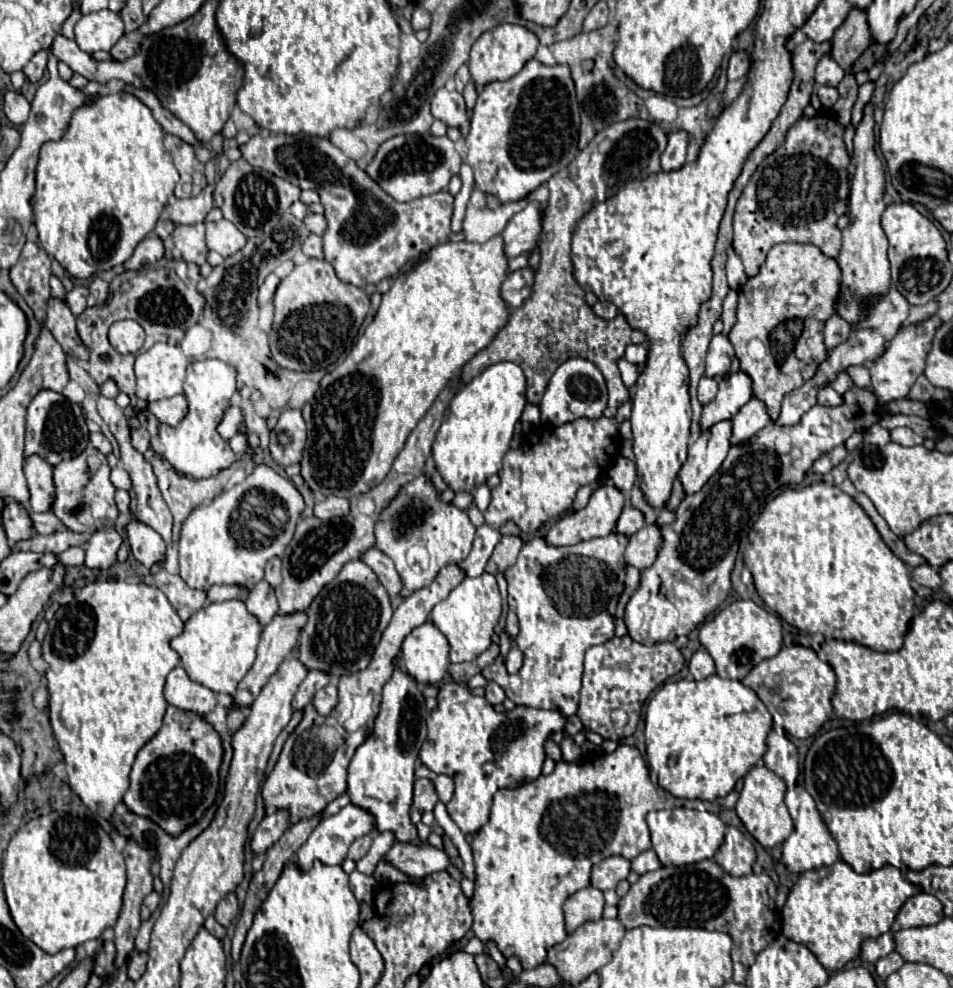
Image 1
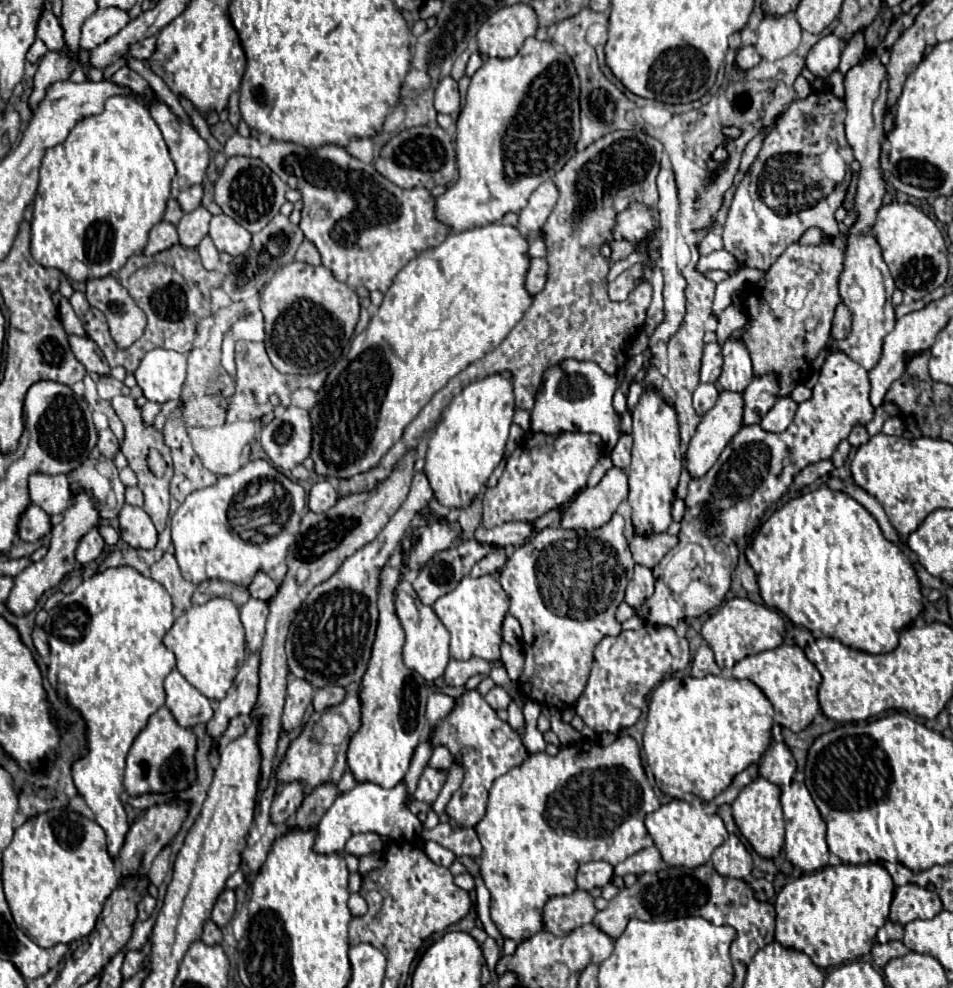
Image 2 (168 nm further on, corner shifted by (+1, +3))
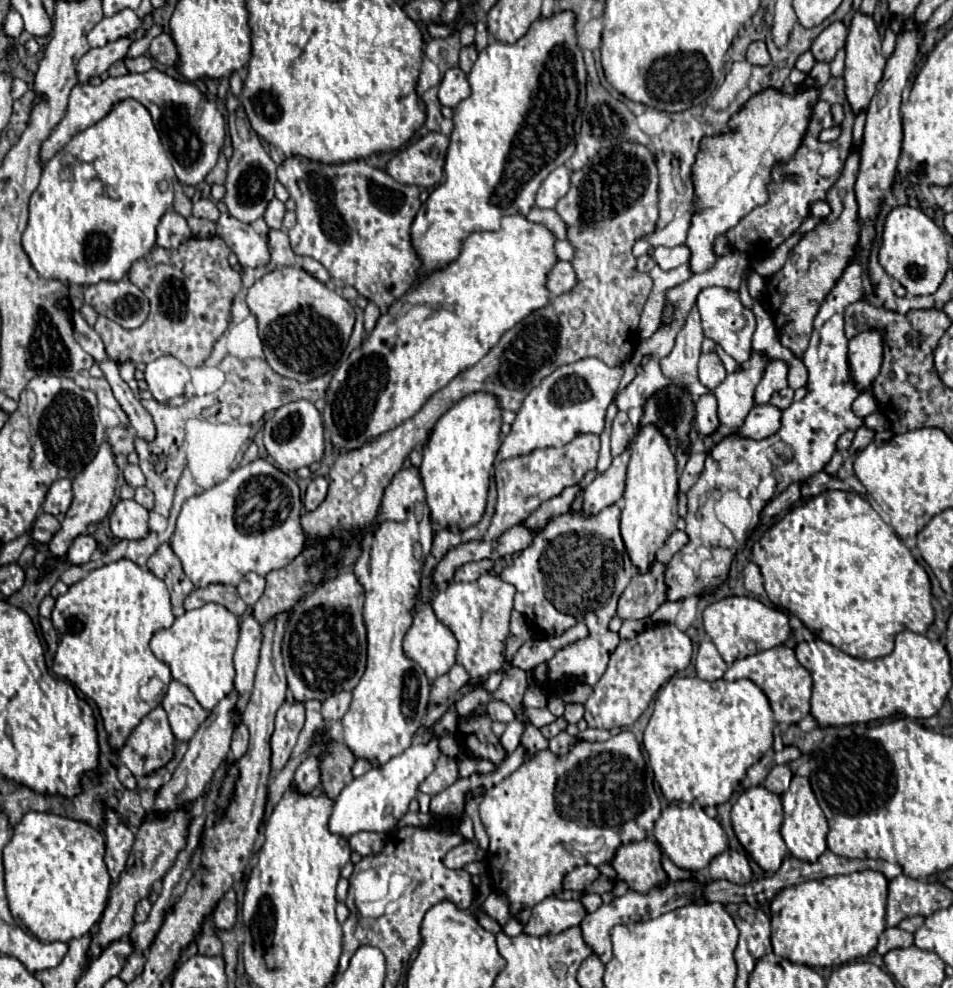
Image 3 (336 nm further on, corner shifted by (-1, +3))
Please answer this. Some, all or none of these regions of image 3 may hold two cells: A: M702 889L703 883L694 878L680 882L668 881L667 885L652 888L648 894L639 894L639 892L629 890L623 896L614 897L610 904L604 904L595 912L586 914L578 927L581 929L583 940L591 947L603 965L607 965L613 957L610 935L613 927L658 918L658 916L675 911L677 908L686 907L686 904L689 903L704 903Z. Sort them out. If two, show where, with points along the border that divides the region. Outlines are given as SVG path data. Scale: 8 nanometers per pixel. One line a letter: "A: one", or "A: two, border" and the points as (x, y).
A: one

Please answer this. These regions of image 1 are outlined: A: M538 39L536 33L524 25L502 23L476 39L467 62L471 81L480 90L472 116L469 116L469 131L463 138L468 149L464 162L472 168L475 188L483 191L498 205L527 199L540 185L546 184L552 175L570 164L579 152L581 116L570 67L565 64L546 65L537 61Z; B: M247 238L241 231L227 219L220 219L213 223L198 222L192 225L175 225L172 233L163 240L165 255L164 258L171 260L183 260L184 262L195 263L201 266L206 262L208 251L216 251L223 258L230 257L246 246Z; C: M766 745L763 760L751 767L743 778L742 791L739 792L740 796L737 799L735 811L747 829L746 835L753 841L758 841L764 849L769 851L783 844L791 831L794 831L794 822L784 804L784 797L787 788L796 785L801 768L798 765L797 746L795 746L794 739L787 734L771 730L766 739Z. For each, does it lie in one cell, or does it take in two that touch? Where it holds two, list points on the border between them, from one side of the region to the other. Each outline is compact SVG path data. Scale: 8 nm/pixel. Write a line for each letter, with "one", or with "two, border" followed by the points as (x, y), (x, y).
A: two, border (534, 58), (531, 58), (507, 79), (491, 79), (480, 89)
B: two, border (205, 223), (204, 239), (208, 250)
C: two, border (762, 761), (765, 766), (788, 786)

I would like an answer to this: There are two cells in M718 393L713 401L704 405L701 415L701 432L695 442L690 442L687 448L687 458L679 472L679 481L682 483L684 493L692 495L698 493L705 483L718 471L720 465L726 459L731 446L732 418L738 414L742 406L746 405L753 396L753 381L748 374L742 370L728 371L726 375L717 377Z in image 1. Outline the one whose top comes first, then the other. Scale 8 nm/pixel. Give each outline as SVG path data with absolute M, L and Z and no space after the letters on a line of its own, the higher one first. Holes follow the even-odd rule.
M742 370L728 371L717 377L718 393L713 401L702 409L701 430L712 427L718 421L731 420L753 396L753 381Z
M732 420L718 421L712 427L701 430L695 442L690 442L687 448L686 461L682 465L678 476L686 495L698 493L708 479L710 479L710 476L714 475L715 471L718 471L730 450L732 428Z

